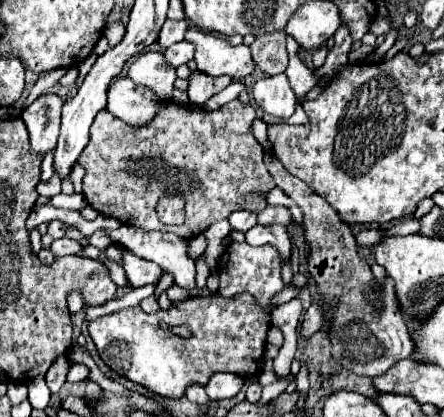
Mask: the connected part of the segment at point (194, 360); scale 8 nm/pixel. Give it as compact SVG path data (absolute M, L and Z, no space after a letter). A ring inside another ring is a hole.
M220 294L212 296L190 296L182 302L172 304L168 310L158 310L156 314L146 314L140 306L126 308L108 316L100 316L90 322L88 332L96 344L96 350L106 366L110 366L120 376L128 378L134 384L148 388L166 398L182 398L186 388L192 384L206 386L208 380L216 372L230 372L240 378L252 378L260 374L264 362L264 348L266 348L266 332L270 328L270 314L250 296L250 294L236 294L232 298L224 298ZM186 324L192 330L190 338L180 338L174 334L176 326Z

